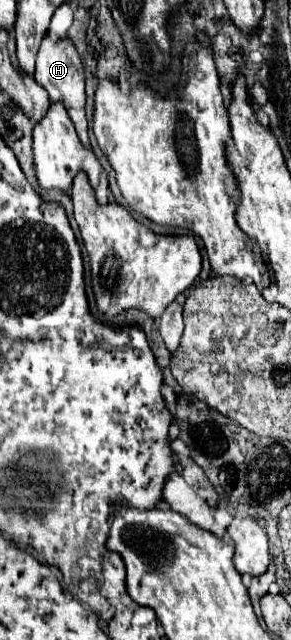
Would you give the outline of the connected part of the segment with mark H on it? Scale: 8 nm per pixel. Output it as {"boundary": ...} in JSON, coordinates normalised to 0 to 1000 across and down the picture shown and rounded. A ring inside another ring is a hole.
{"boundary":[[[168,58],[148,61],[134,83],[127,83],[127,108],[120,108],[120,127],[168,145],[175,158],[210,158],[265,202],[265,211],[278,223],[306,233],[306,214],[299,214],[299,183],[292,183],[292,123],[285,123],[285,102],[271,95],[265,77],[237,61],[216,64],[175,64]]]}

